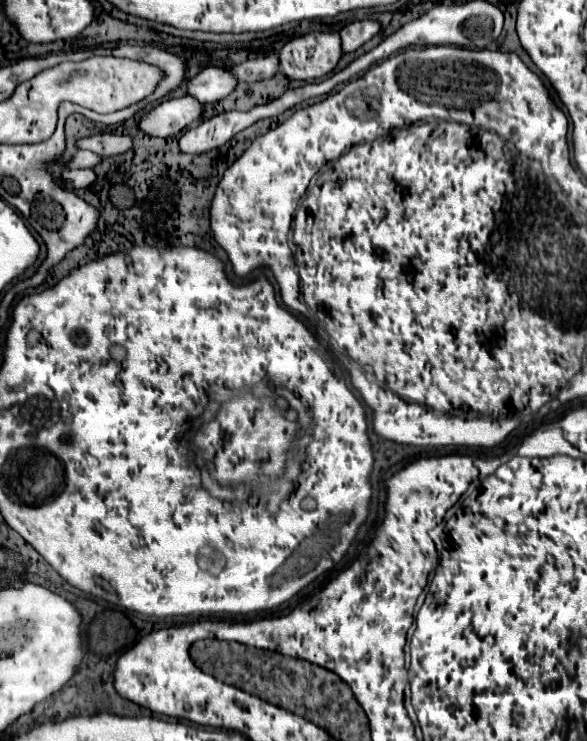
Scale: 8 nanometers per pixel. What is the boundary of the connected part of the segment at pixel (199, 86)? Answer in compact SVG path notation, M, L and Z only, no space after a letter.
M206 67L196 77L186 79L186 95L198 99L200 103L216 103L232 93L236 85L236 79L228 71L220 67Z

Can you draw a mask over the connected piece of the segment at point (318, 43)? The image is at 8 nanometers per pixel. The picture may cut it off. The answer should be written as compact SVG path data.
M306 33L278 51L278 65L288 81L316 81L328 75L340 57L338 33Z

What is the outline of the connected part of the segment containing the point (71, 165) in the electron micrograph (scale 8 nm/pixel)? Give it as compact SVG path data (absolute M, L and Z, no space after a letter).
M76 151L76 155L66 163L66 167L68 169L82 169L82 167L92 167L100 161L102 161L102 157L92 151Z

